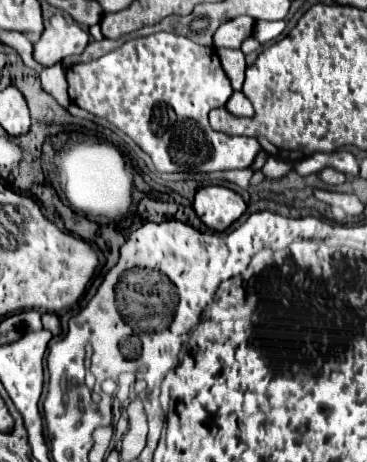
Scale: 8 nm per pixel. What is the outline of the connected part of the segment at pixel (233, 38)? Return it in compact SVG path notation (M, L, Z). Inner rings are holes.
M239 16L221 24L213 36L214 47L239 49L246 37L252 35L254 19L249 16Z

